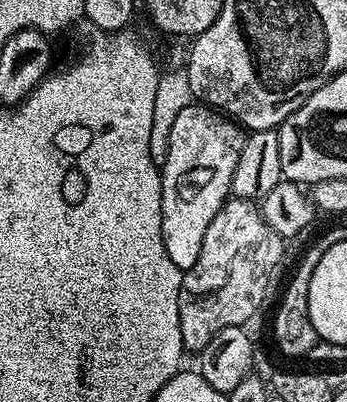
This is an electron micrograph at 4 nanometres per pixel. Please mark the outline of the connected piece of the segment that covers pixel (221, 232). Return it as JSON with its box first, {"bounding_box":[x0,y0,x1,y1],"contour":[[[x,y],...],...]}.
{"bounding_box":[179,199,284,354],"contour":[[[228,199],[217,210],[217,218],[209,222],[205,238],[201,238],[201,254],[191,269],[183,273],[183,290],[179,298],[181,314],[181,338],[188,353],[198,354],[215,335],[226,328],[246,325],[247,319],[258,310],[267,296],[267,283],[271,280],[271,271],[279,264],[283,256],[284,237],[277,235],[265,222],[260,205],[253,200]]]}

